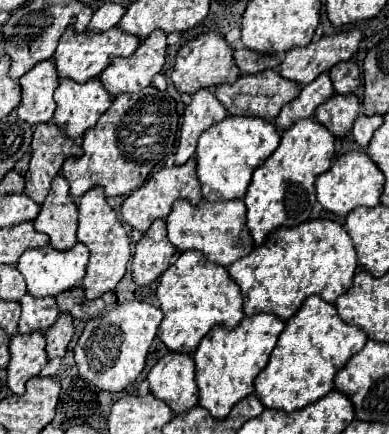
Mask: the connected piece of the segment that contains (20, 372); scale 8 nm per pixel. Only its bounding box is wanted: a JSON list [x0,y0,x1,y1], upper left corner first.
[7,336,47,394]

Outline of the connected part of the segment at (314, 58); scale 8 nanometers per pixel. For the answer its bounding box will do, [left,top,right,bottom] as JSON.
[281,28,361,86]

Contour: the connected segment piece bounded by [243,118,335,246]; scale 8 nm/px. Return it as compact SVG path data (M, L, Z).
M315 118L299 120L281 134L279 148L253 172L253 180L243 198L247 206L247 228L255 240L255 246L261 246L277 228L293 228L309 220L311 208L317 202L315 180L331 168L333 144L335 138L331 138L325 128L319 128Z

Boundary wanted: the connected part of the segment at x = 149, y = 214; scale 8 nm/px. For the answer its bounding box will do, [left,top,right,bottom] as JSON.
[121,158,201,232]

